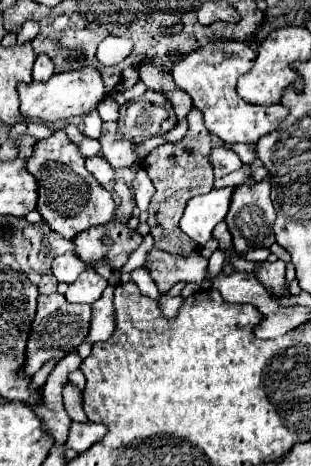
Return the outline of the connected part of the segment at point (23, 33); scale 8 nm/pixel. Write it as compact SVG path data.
M28 20L22 24L22 30L18 32L18 42L26 42L26 40L32 40L36 34L40 32L40 24L34 22L34 20Z

